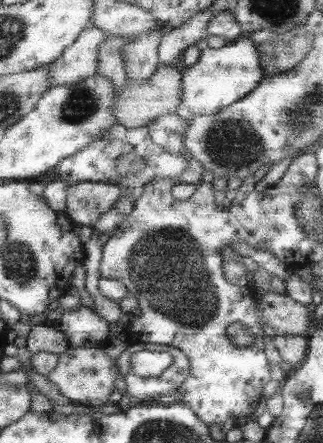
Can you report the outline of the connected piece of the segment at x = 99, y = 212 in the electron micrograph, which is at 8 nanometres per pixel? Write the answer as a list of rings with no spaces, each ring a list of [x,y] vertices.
[[[83,182],[70,187],[68,211],[75,224],[95,228],[122,201],[126,190],[107,182]]]

